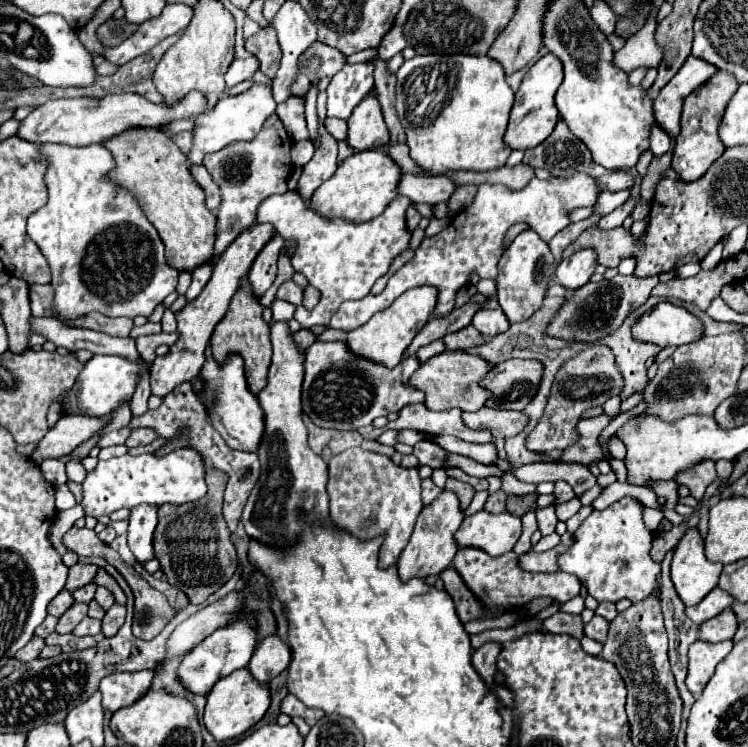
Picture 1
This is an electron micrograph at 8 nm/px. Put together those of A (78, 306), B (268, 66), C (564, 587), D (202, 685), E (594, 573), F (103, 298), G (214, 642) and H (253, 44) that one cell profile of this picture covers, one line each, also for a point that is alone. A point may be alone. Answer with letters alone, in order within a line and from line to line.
A F
B H
C
D G
E

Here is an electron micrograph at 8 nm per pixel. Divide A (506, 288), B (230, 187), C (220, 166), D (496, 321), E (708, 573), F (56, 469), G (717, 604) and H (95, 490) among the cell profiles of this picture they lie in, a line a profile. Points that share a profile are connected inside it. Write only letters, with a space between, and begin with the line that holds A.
A
B C
D
E
F
G
H

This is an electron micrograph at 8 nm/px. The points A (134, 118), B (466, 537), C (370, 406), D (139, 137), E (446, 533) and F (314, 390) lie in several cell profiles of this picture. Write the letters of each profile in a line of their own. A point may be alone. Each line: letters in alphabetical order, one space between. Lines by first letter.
A
B
C F
D
E

